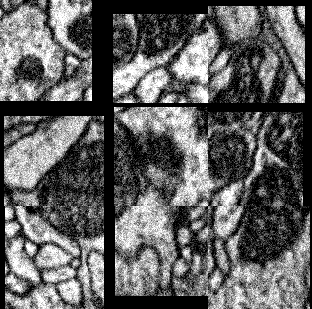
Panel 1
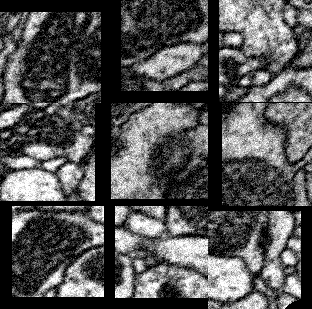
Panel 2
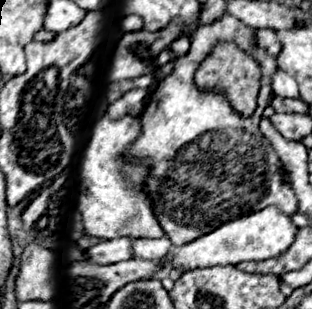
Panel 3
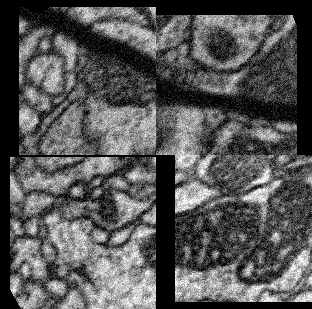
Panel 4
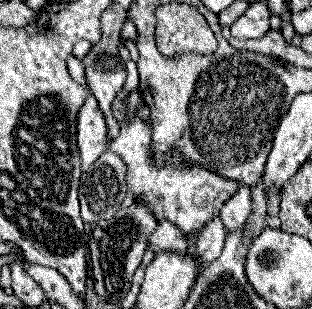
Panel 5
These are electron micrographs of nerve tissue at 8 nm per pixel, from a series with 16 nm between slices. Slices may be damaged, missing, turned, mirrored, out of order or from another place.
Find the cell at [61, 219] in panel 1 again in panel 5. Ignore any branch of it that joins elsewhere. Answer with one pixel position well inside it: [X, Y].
[216, 109]

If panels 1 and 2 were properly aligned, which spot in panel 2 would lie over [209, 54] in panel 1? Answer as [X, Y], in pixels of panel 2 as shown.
[27, 175]

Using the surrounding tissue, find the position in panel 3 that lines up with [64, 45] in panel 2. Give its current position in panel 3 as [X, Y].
[46, 112]

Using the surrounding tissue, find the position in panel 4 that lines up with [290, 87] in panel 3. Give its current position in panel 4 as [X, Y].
[23, 114]

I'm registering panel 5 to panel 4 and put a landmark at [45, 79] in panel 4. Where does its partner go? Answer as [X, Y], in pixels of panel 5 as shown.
[248, 20]

